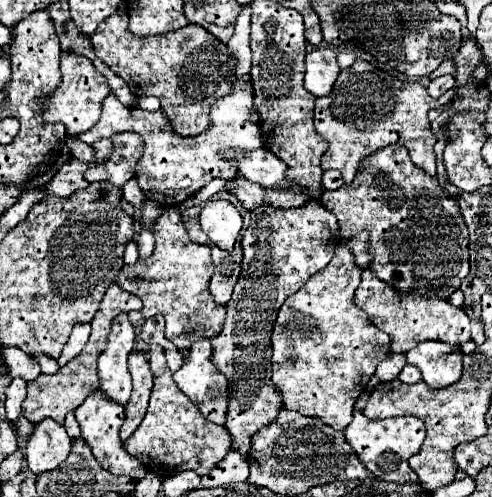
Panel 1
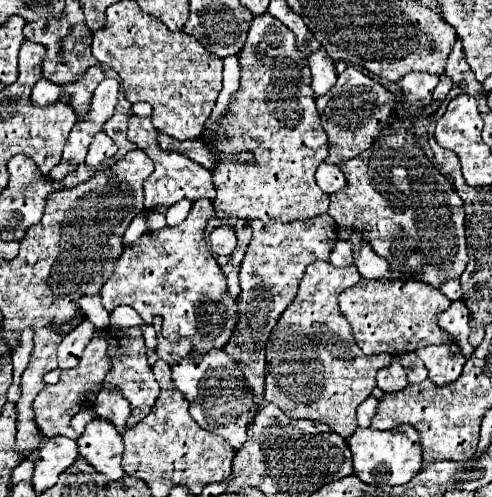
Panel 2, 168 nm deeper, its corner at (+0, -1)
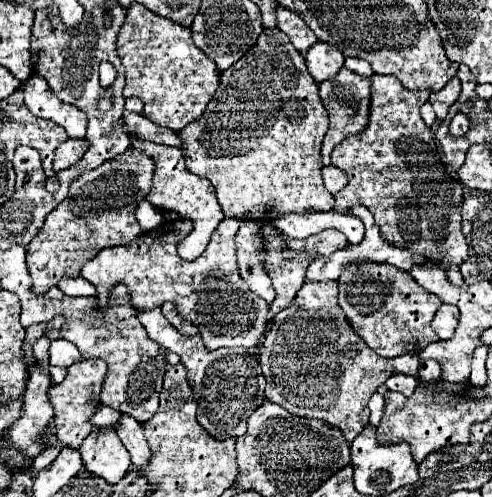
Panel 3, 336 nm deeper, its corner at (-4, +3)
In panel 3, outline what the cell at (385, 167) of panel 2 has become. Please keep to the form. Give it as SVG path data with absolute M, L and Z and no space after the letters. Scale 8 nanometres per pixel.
M372 76L372 112L366 130L360 136L348 136L344 144L338 144L338 148L332 152L332 164L342 168L348 176L348 184L334 194L334 212L344 214L348 208L352 208L352 204L366 206L372 212L380 234L384 234L384 240L396 244L398 248L408 248L410 252L416 252L424 256L424 260L432 260L432 264L446 270L468 260L468 244L462 234L460 216L462 184L456 180L456 176L446 172L432 132L420 118L420 106L430 94L432 92L410 92L410 88L404 88L396 76Z

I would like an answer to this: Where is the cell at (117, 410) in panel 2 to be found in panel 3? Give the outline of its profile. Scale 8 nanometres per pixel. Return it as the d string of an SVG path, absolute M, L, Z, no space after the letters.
M120 414L120 420L116 424L116 432L118 432L118 438L122 440L122 444L126 446L126 450L130 452L132 464L136 468L146 464L150 458L150 448L148 448L148 442L144 438L142 424L138 420L132 420L132 416Z

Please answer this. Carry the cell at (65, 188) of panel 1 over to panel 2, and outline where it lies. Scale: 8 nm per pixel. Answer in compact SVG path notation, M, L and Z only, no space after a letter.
M60 162L60 164L56 164L56 166L50 170L50 178L62 180L68 172L74 172L74 170L76 170L76 164L74 164L74 162Z

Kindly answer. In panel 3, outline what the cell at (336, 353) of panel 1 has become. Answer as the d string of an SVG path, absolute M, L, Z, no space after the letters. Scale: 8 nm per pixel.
M306 280L304 286L298 290L292 304L280 312L266 334L260 354L260 366L266 378L266 398L270 402L280 404L290 414L324 420L342 430L344 438L352 442L360 430L368 424L368 400L376 392L380 384L388 380L388 376L396 372L412 374L418 378L420 358L418 354L404 354L398 358L382 358L378 356L368 344L352 330L344 312L338 308L338 284L336 282L312 282Z

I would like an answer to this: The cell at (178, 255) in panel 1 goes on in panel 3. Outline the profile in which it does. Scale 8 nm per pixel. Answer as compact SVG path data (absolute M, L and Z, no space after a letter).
M224 218L216 232L212 232L210 244L202 256L188 262L176 252L178 242L192 232L192 220L172 220L164 222L158 230L142 234L136 242L126 246L104 248L96 258L84 264L82 276L96 286L98 304L110 304L110 292L116 284L128 288L130 304L138 312L146 312L172 302L182 320L192 322L210 350L216 348L254 348L258 344L264 326L268 324L268 302L252 294L248 284L238 274L234 234L238 232L240 220Z

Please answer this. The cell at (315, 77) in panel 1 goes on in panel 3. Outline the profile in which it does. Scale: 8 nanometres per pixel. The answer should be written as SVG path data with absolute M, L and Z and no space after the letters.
M316 42L306 54L306 66L314 80L324 82L334 78L336 72L344 68L344 56L338 48L324 42Z

